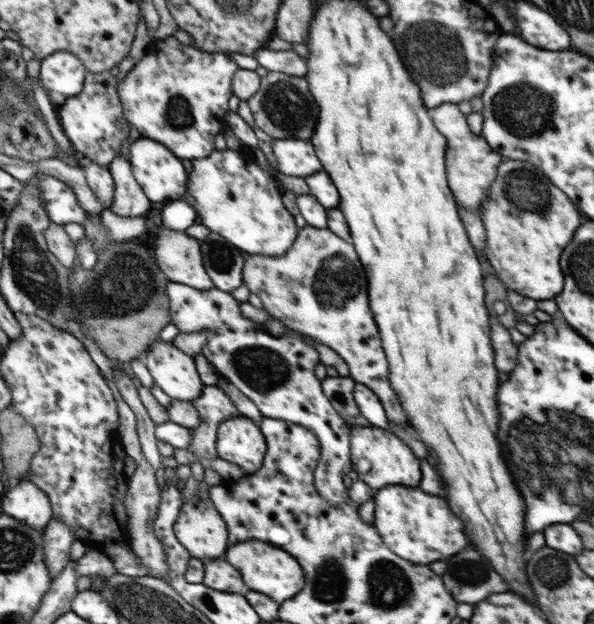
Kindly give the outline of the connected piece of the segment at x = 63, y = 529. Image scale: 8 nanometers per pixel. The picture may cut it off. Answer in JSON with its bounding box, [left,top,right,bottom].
[44,517,78,580]

